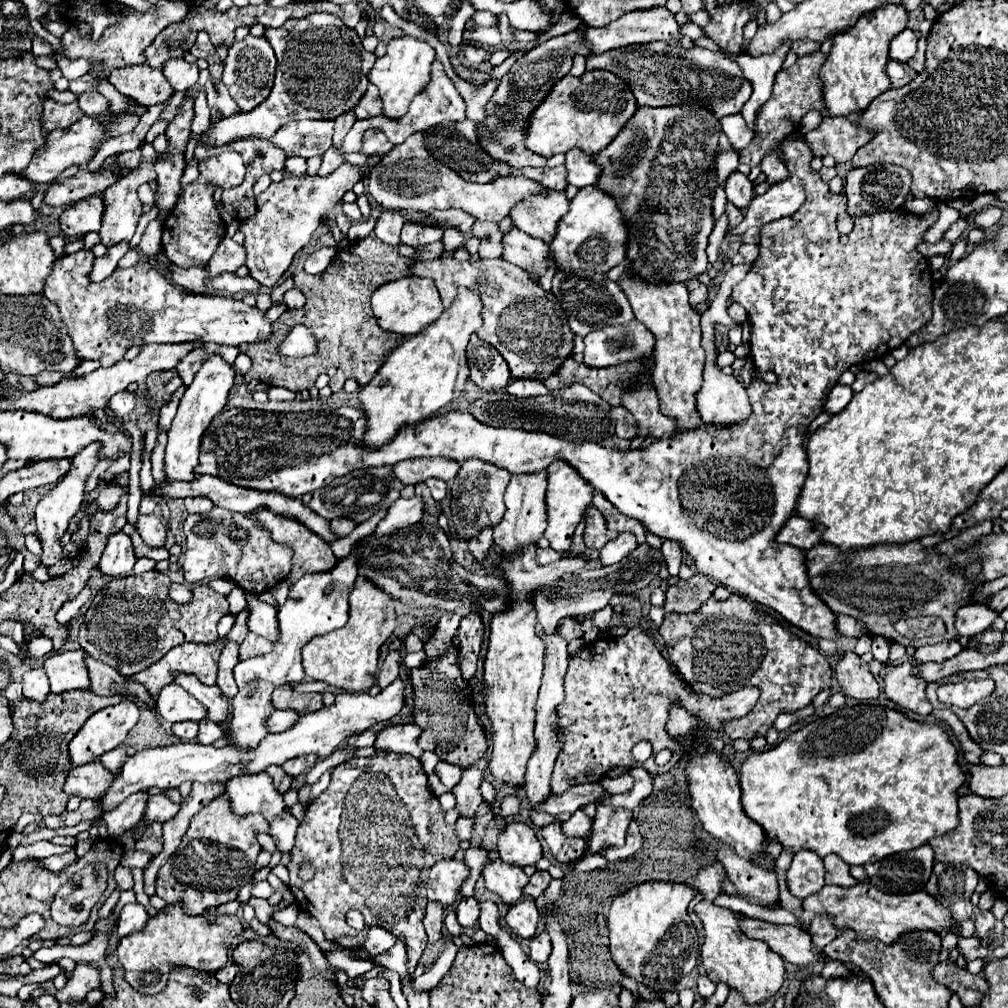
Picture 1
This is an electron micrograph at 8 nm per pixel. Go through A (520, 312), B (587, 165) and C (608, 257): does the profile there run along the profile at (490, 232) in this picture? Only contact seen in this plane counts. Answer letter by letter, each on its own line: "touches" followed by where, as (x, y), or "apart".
A: touches (490, 258)
B: apart
C: apart

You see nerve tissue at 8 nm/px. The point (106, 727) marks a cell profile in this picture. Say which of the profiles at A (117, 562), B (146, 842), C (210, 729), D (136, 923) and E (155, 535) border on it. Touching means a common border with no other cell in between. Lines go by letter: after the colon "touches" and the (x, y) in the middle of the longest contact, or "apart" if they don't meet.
A: apart
B: apart
C: apart
D: apart
E: apart

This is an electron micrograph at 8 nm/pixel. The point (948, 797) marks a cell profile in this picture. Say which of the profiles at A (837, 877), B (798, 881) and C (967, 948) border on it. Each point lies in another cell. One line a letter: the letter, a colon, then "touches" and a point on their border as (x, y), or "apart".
A: touches (837, 855)
B: touches (810, 850)
C: apart

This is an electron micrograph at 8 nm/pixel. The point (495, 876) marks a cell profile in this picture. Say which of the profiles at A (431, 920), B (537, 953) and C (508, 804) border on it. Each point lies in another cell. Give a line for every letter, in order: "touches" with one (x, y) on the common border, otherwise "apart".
A: apart
B: apart
C: apart

